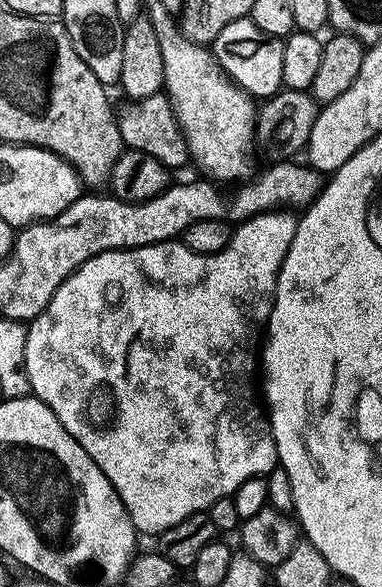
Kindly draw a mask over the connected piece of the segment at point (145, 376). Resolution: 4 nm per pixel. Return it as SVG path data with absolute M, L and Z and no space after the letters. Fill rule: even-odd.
M287 208L246 218L244 222L238 223L232 229L227 247L216 254L195 254L179 240L158 242L152 246L142 246L132 250L101 252L85 264L78 266L60 284L47 305L30 319L25 340L25 372L29 376L31 394L40 398L50 408L66 430L76 429L75 414L95 416L95 404L105 404L103 386L111 393L111 402L115 405L115 419L112 420L111 426L102 427L101 436L97 436L97 428L88 429L82 444L91 459L101 468L101 472L105 472L117 496L121 496L131 522L140 535L164 534L166 530L181 524L192 514L210 511L214 502L234 495L236 488L245 484L245 480L266 476L276 469L279 457L271 435L271 424L268 415L266 413L263 415L263 410L255 399L255 370L251 367L255 358L251 353L254 350L256 353L255 337L258 336L259 329L262 331L266 327L267 318L271 314L279 269L289 252L289 244L297 232L298 223L298 217Z

